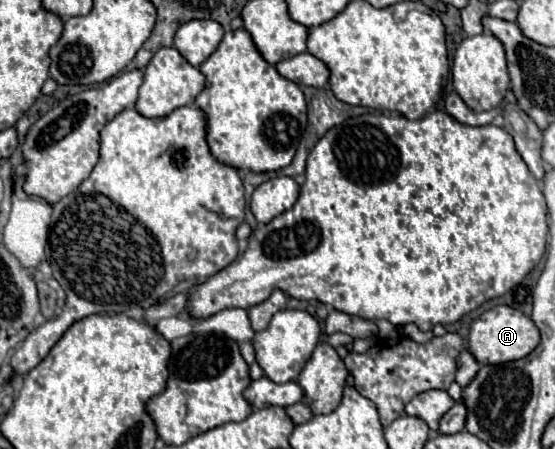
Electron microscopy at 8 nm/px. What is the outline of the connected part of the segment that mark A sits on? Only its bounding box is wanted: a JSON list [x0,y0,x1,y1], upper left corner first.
[469,306,539,366]

